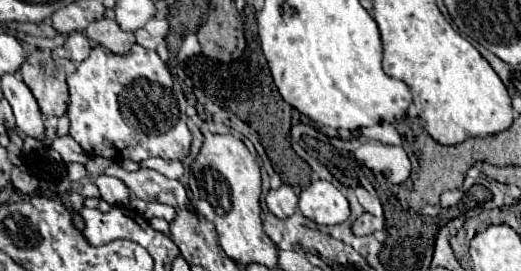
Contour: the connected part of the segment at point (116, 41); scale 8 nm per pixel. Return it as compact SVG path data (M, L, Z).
M95 20L87 26L85 30L87 38L101 44L103 48L107 48L109 52L123 56L129 52L129 48L135 44L135 36L133 32L125 32L119 28L119 24L115 20Z

